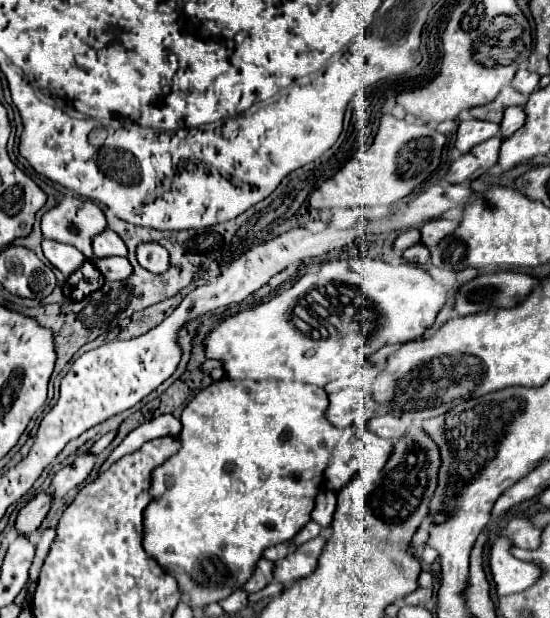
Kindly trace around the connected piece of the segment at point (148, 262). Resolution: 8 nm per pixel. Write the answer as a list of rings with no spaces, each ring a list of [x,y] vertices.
[[[145,242],[137,246],[137,260],[143,268],[153,274],[163,274],[169,268],[169,252],[155,242]]]

